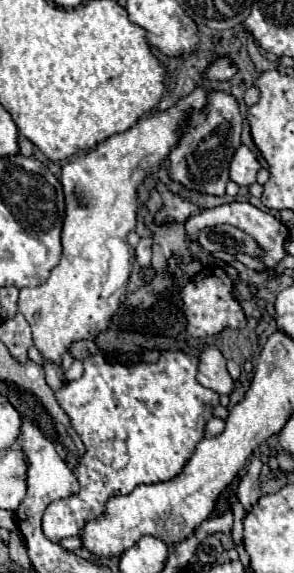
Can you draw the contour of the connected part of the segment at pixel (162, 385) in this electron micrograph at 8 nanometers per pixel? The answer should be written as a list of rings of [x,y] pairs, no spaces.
[[[165,351],[157,363],[137,365],[107,363],[107,359],[97,353],[87,357],[83,365],[85,373],[81,379],[67,381],[55,391],[61,409],[71,417],[71,425],[83,439],[87,453],[79,459],[75,469],[81,491],[67,499],[53,501],[43,511],[43,533],[53,543],[59,543],[63,537],[79,537],[87,521],[103,515],[103,507],[109,497],[129,495],[137,485],[143,483],[149,485],[177,477],[191,459],[197,443],[203,439],[203,427],[213,417],[211,409],[219,405],[219,395],[197,381],[199,359],[181,351]]]

